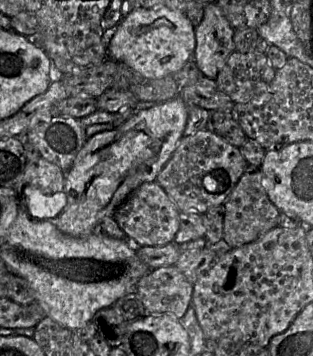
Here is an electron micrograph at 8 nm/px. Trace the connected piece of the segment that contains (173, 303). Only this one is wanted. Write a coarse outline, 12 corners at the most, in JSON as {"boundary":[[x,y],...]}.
{"boundary":[[174,265],[142,277],[133,292],[147,314],[181,319],[193,286]]}

